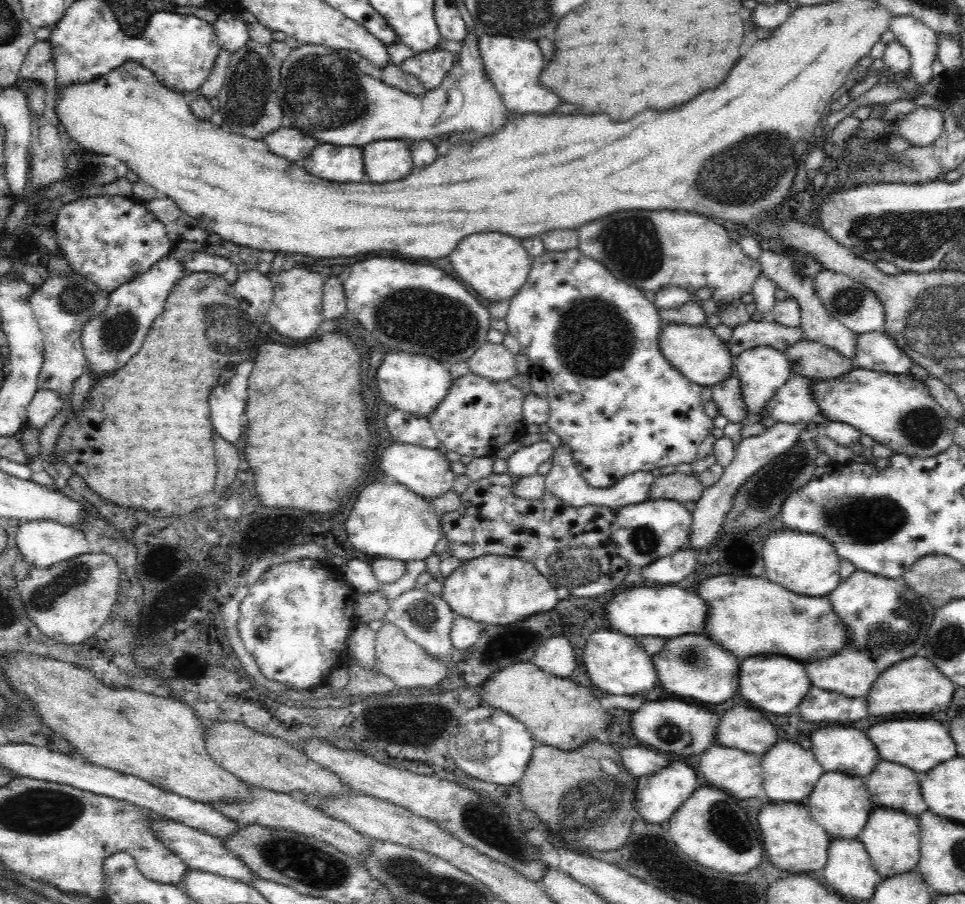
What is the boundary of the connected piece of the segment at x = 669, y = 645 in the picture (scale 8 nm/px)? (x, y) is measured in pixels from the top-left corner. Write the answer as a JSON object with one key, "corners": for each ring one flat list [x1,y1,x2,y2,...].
{"corners":[[683,635,667,639,662,652,651,658,662,688,680,696,682,700,690,698,688,702,696,700,696,702,720,704,736,696,739,690,738,668,741,662,738,662,730,651,720,646,710,640,710,637,702,635]]}

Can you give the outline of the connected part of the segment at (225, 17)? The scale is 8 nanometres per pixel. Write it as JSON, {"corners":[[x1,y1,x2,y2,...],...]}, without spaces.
{"corners":[[226,11,220,13,213,28,219,48,230,54,234,54,249,41,246,22,243,22,240,16,234,13]]}

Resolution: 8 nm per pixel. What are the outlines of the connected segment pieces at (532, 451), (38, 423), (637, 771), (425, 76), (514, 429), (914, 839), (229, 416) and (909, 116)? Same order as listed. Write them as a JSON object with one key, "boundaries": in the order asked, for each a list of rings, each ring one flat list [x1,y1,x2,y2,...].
{"boundaries":[[[539,441,515,451,507,461,508,473,526,477,534,474,540,464,552,458,555,448,548,441]],[[49,388,38,389,28,405,27,423,41,429,54,416,58,416,62,408,64,401,57,392]],[[632,746,632,748,626,748,626,750,619,752,624,770,630,772,632,776,639,780,658,772,658,769,664,768,666,764,670,764,668,758,661,751,654,752,654,750,648,750,648,748,648,746,646,748]],[[442,48,420,53,418,58,422,64,422,72,414,72,414,77,420,84,424,85,426,90,431,91,453,68,454,58,452,54,452,52]],[[468,372,453,379,449,391,428,416,442,446,462,456,494,456,508,442,514,442,526,433,523,420,525,393,509,381,493,381]],[[876,806,870,812,869,819,857,839,866,847,872,864,883,879,917,868,920,856,920,825,916,815]],[[228,382,214,384,214,390,210,391,212,424,214,424,214,430,232,444,238,444,242,436,240,416,244,414,244,408,245,403,236,398]],[[916,107,904,116,894,120,894,125,901,137,910,145,924,147,930,145,943,129,943,118,935,108]]]}

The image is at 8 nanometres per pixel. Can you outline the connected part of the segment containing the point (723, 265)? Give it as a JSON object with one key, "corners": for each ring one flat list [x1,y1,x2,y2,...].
{"corners":[[622,210,590,224,583,224,577,230,578,250,603,265,618,280,641,291,660,291,667,285,686,289,690,294,700,288,708,288,713,293,716,304,741,299,744,294,752,293,756,279,762,273,758,259,753,259,742,251,738,241,729,238,726,229,706,216,684,214,684,212,646,212,646,210]]}

